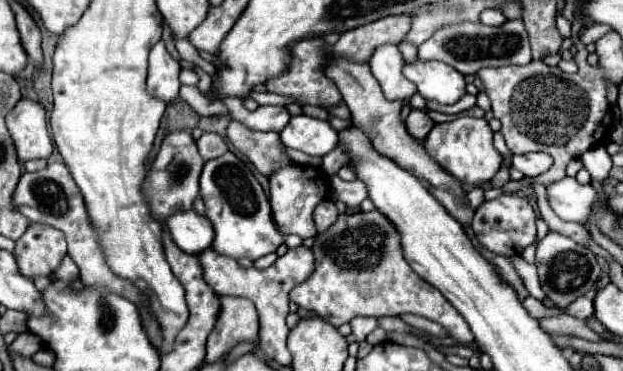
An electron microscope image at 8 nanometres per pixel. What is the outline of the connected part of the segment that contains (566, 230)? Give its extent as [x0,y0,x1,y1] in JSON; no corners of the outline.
[534,182,590,244]

